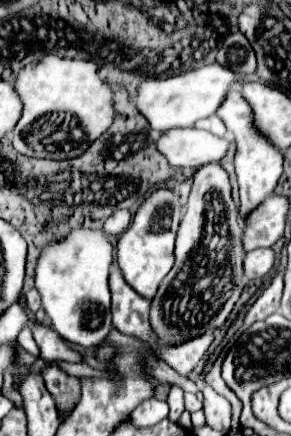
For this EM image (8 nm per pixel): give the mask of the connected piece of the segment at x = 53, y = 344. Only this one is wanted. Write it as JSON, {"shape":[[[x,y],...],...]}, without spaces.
{"shape":[[[32,326],[32,334],[40,348],[42,360],[46,360],[46,356],[58,356],[58,358],[64,358],[66,362],[82,362],[80,354],[70,350],[50,326]]]}

